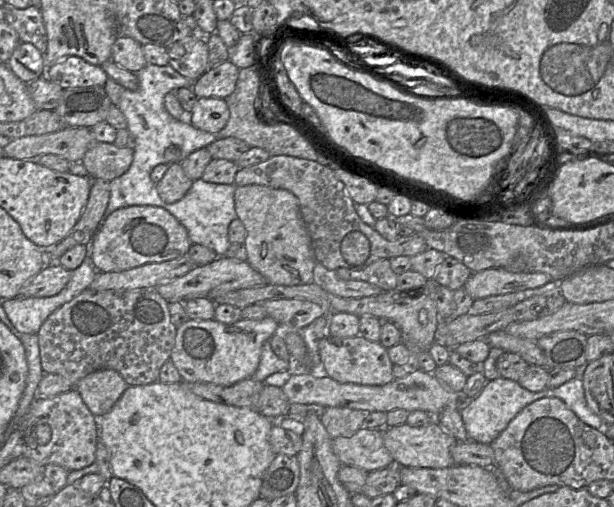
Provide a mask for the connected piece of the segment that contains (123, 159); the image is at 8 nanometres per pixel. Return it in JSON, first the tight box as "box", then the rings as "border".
{"box":[81,142,134,182],"border":[[[95,142],[85,153],[81,163],[91,179],[110,182],[129,169],[133,156],[134,150],[127,146]]]}

